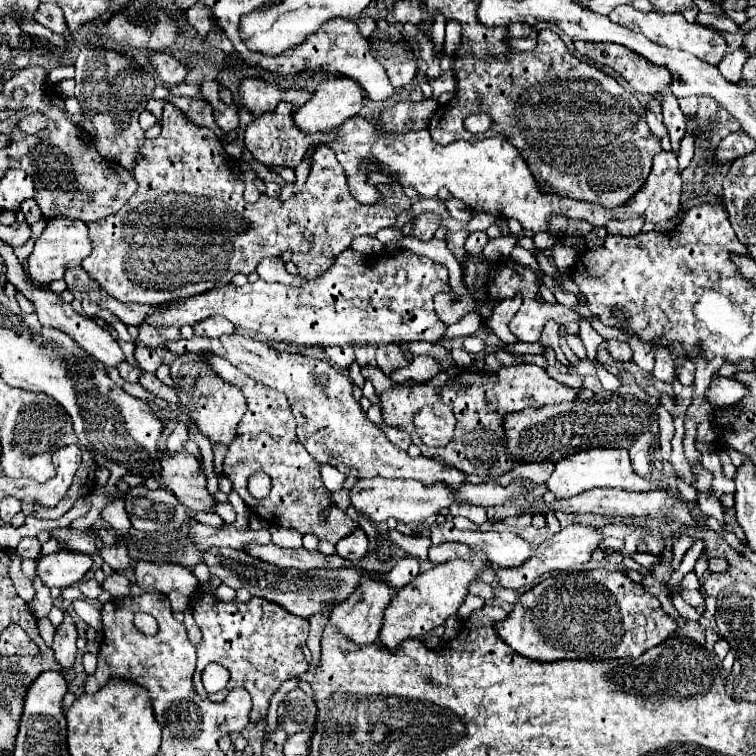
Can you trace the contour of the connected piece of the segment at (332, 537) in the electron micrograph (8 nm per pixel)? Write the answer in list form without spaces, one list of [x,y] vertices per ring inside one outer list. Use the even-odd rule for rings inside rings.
[[[206,354],[206,360],[210,366],[230,384],[238,386],[244,392],[248,410],[242,416],[238,424],[236,440],[228,446],[228,452],[224,456],[224,476],[232,482],[232,490],[238,492],[238,496],[264,520],[292,528],[300,534],[314,534],[318,540],[326,540],[332,544],[338,544],[340,538],[348,536],[356,522],[352,522],[344,510],[330,506],[328,490],[322,486],[320,480],[320,464],[306,452],[306,448],[296,440],[296,420],[292,416],[288,398],[282,392],[276,392],[274,388],[268,388],[250,376],[244,376],[236,366],[232,366],[228,360]],[[252,472],[266,472],[272,478],[272,490],[266,498],[256,500],[248,494],[246,480]],[[328,506],[328,516],[322,518],[322,512]]]

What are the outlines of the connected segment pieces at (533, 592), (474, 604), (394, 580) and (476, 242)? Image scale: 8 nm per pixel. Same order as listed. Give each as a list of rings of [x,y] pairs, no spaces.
[[[596,568],[578,574],[556,574],[552,578],[542,580],[538,586],[522,594],[520,602],[514,606],[514,610],[504,622],[496,624],[498,636],[508,646],[512,646],[518,654],[538,662],[556,662],[564,658],[638,658],[646,650],[674,636],[676,628],[676,620],[664,612],[660,600],[654,594],[650,594],[642,584],[628,580],[624,572],[610,572],[606,568]]]
[[[470,594],[470,596],[466,598],[466,602],[460,606],[460,610],[458,610],[456,616],[458,616],[458,620],[462,622],[462,620],[468,618],[468,614],[470,614],[472,610],[478,610],[478,608],[482,608],[482,606],[484,606],[484,600],[478,598],[478,596],[472,596],[472,594]]]
[[[400,560],[392,572],[380,576],[382,580],[386,580],[392,588],[402,588],[406,584],[410,584],[416,576],[418,576],[418,570],[420,570],[420,564],[418,560]]]
[[[475,231],[470,233],[465,241],[466,251],[472,256],[481,255],[482,250],[489,241],[485,231]]]

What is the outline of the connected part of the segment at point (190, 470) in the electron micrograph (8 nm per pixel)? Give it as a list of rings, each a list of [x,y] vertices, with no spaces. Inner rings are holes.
[[[160,452],[160,478],[186,508],[212,512],[216,502],[206,488],[198,460],[188,452]]]

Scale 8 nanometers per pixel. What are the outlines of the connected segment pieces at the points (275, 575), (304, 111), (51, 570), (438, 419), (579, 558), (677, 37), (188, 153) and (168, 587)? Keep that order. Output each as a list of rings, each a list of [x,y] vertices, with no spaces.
[[[184,538],[182,542],[178,542],[178,550],[170,554],[170,558],[182,566],[196,566],[200,560],[204,560],[210,568],[212,576],[218,576],[226,586],[240,590],[246,588],[252,596],[264,598],[268,602],[274,604],[282,604],[284,610],[292,612],[294,616],[300,618],[310,618],[316,612],[322,612],[328,608],[328,602],[332,604],[340,604],[342,600],[348,598],[348,594],[352,594],[356,590],[356,584],[362,576],[362,570],[354,570],[354,568],[340,568],[340,570],[280,570],[274,568],[268,562],[256,560],[252,556],[248,556],[242,550],[234,550],[234,548],[212,548],[210,552],[200,554],[196,550],[196,546],[192,544],[190,538]]]
[[[338,76],[338,78],[328,78],[324,80],[318,90],[314,92],[314,96],[310,98],[310,102],[306,102],[296,114],[296,126],[302,132],[330,132],[334,128],[338,128],[342,122],[346,122],[348,118],[356,116],[364,106],[364,90],[360,88],[358,80],[346,78],[346,76]]]
[[[54,552],[38,560],[38,576],[46,586],[66,588],[84,578],[92,568],[92,558],[80,552]]]
[[[430,404],[420,408],[414,416],[414,426],[420,440],[430,448],[446,446],[452,440],[456,418],[452,406]]]
[[[572,524],[562,528],[558,534],[554,534],[550,540],[546,540],[540,548],[536,548],[530,556],[528,562],[524,562],[520,568],[510,568],[510,570],[498,570],[498,582],[504,588],[512,588],[512,590],[520,590],[520,588],[528,588],[532,586],[532,582],[552,570],[568,570],[576,564],[584,564],[590,560],[592,552],[598,548],[598,544],[602,542],[602,532],[598,532],[592,526],[586,524]]]
[[[618,6],[616,10],[610,12],[610,20],[628,28],[628,30],[634,30],[634,32],[640,32],[644,34],[648,40],[654,40],[656,44],[660,46],[666,46],[666,48],[678,48],[678,50],[686,50],[694,56],[698,56],[700,60],[706,60],[708,64],[718,64],[724,56],[724,50],[726,50],[726,42],[724,38],[706,28],[706,26],[700,26],[700,24],[690,24],[686,22],[686,18],[682,14],[660,14],[660,12],[642,12],[642,10],[636,10],[634,6]]]
[[[166,104],[160,120],[162,132],[154,140],[146,140],[140,160],[130,170],[138,182],[138,190],[116,214],[88,224],[94,250],[82,268],[90,280],[98,282],[118,302],[162,304],[184,296],[204,294],[214,286],[228,284],[234,274],[252,274],[262,258],[280,256],[284,252],[324,254],[336,258],[358,236],[374,236],[382,228],[396,222],[396,214],[386,204],[364,206],[346,194],[346,176],[328,146],[320,146],[314,154],[310,176],[304,192],[286,202],[262,194],[256,204],[248,204],[244,196],[244,180],[238,162],[224,154],[224,146],[210,128],[194,126],[174,104]]]
[[[144,562],[140,568],[136,568],[136,580],[144,592],[158,594],[170,594],[172,590],[180,590],[184,596],[192,596],[198,588],[196,576],[188,568],[174,564]]]

